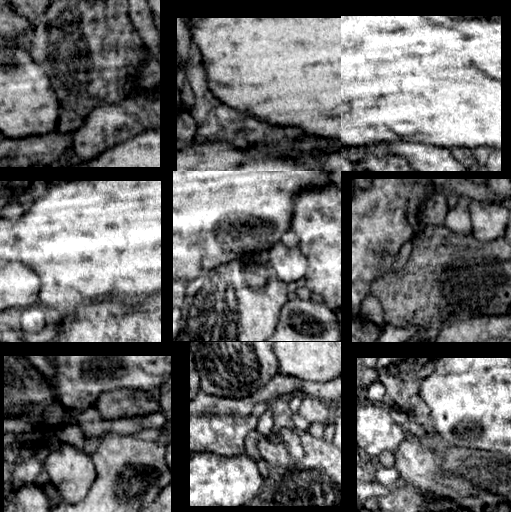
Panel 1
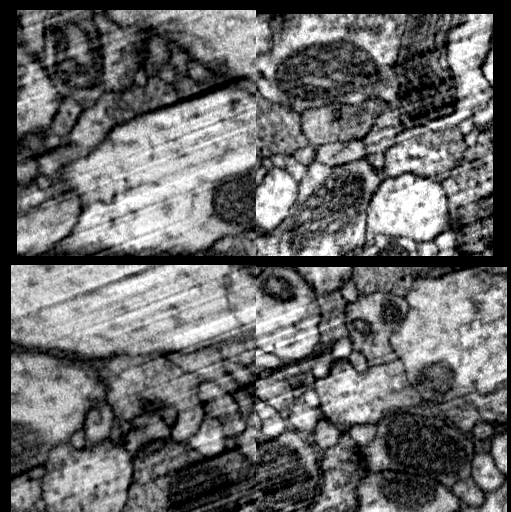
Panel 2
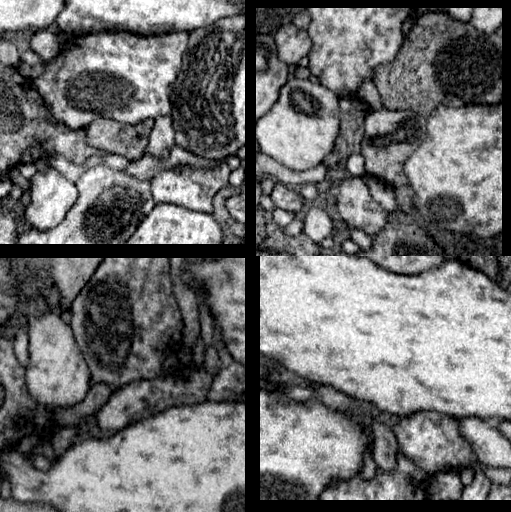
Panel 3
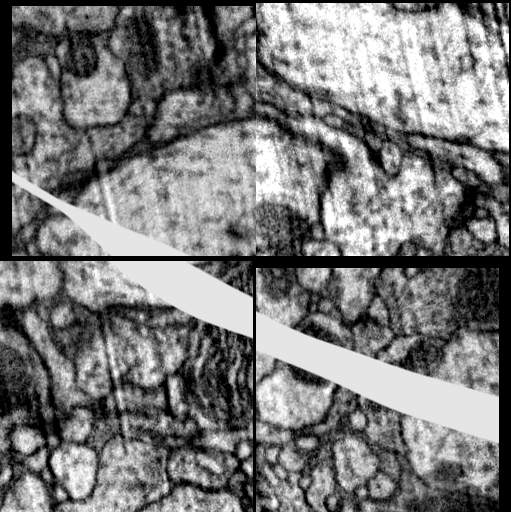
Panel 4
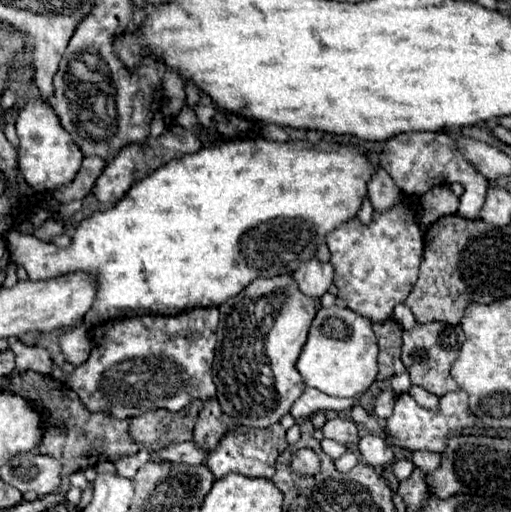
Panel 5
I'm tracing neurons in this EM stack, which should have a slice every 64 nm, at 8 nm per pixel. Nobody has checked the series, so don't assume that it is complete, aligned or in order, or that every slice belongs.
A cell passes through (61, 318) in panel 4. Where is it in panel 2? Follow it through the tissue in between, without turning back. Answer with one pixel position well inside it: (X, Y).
(258, 35)

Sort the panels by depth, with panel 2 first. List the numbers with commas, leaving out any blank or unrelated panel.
2, 5, 3, 1, 4

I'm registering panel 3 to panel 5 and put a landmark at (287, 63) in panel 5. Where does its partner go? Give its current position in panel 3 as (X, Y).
(320, 321)

